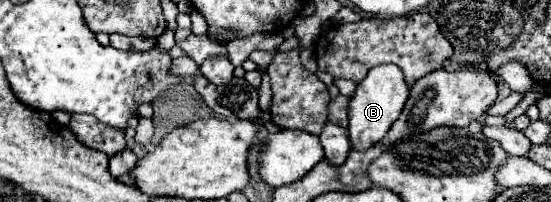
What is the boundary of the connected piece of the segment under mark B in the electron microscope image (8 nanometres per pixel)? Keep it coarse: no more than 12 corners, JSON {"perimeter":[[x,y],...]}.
{"perimeter":[[396,64],[374,66],[350,100],[350,142],[384,138],[408,100]]}

